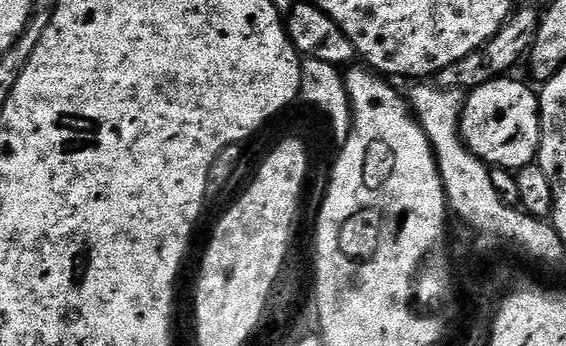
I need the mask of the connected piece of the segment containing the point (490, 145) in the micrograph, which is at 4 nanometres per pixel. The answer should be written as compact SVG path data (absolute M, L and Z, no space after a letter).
M499 78L469 89L462 105L458 131L467 150L487 166L517 170L535 163L542 137L542 116L538 112L538 92L522 80Z

